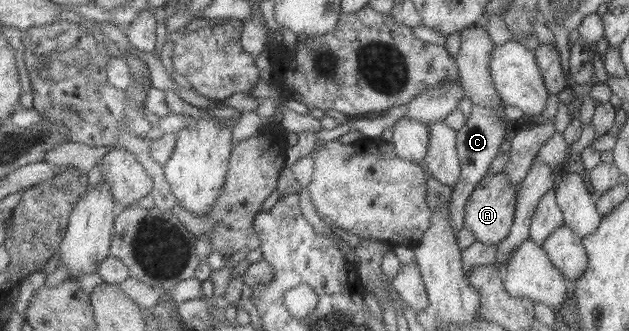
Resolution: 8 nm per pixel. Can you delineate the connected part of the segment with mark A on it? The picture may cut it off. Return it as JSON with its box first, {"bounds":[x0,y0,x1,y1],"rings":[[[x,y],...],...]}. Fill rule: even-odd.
{"bounds":[464,173,516,245],"rings":[[[504,173],[485,174],[469,194],[465,204],[464,226],[472,232],[475,240],[496,245],[504,240],[514,218],[516,191]]]}

